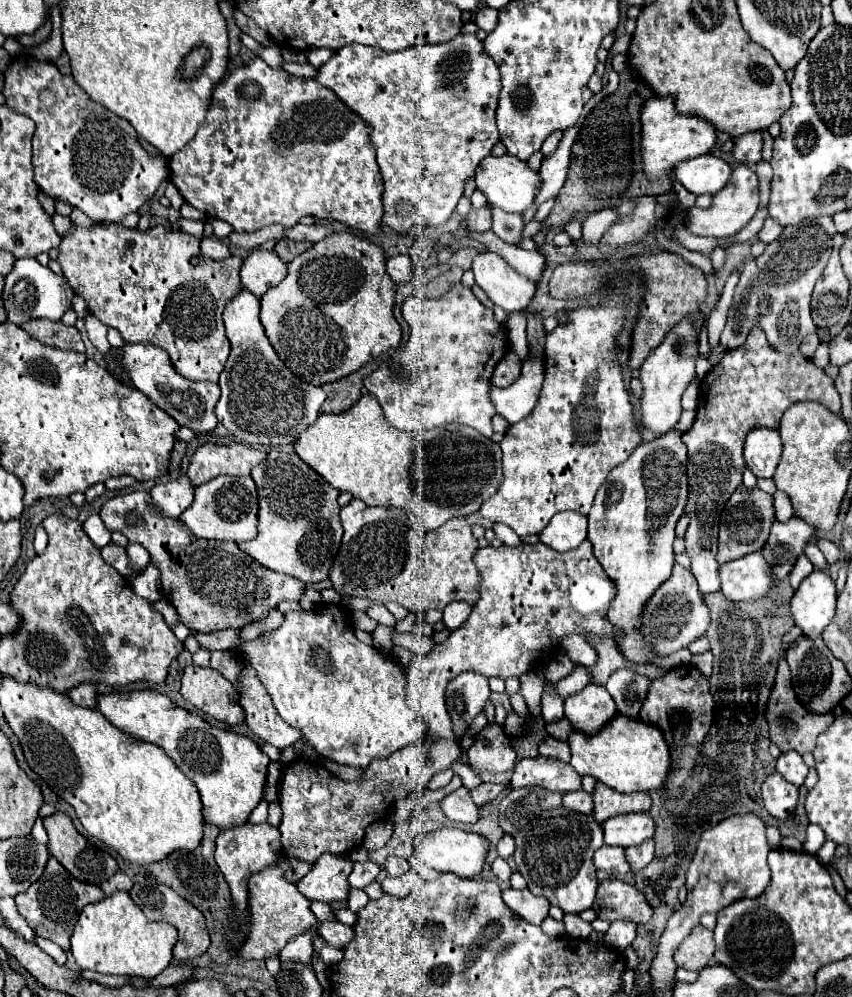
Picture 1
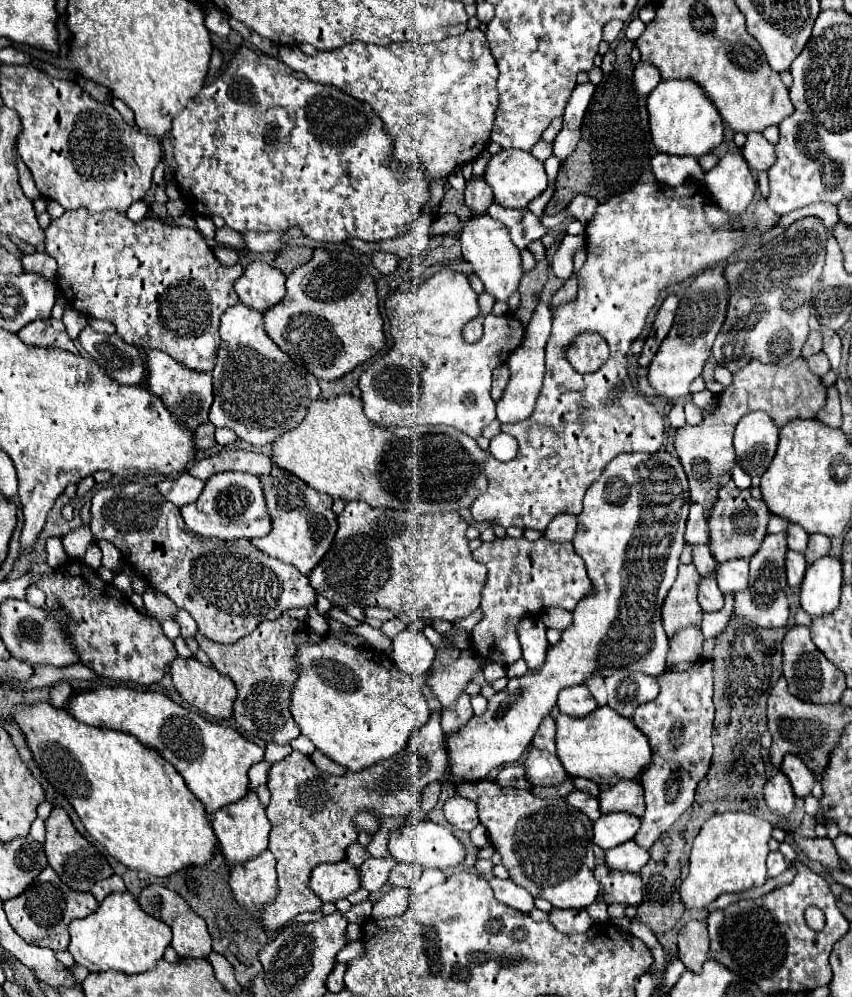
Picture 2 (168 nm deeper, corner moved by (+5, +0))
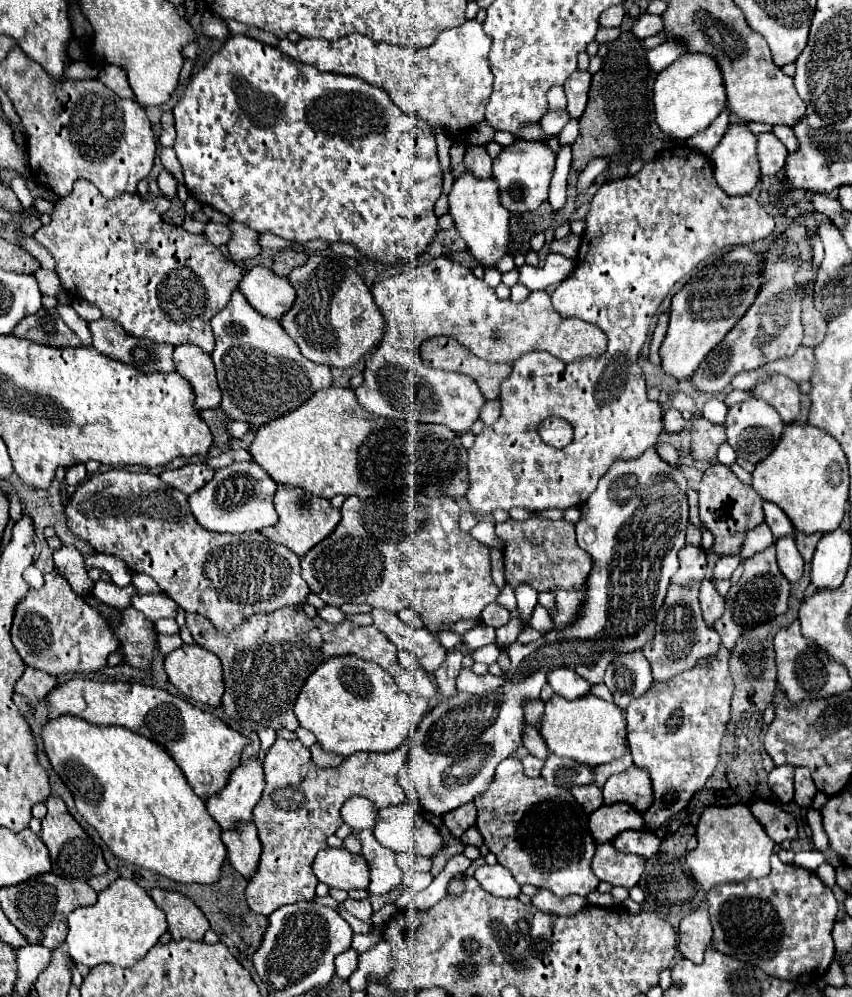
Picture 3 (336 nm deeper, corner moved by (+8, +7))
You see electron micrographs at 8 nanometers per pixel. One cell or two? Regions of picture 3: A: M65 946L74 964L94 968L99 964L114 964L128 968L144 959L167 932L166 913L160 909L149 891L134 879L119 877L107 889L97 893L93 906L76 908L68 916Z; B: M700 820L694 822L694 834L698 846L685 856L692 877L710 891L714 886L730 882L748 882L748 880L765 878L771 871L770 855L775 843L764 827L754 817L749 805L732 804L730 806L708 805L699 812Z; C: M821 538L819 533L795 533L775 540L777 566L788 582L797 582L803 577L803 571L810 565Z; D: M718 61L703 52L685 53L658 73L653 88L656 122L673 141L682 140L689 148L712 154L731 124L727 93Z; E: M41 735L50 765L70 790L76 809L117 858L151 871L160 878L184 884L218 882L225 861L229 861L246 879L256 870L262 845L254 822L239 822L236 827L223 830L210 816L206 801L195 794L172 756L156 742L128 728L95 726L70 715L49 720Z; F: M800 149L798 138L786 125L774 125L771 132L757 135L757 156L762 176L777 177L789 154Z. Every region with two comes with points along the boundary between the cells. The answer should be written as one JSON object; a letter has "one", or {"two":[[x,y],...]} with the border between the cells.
{"A":"one","B":"one","C":{"two":[[795,535],[795,545],[806,565]]},"D":{"two":[[726,107],[703,130],[696,132],[684,142]]},"E":{"two":[[223,830],[220,839],[226,850],[227,860]]},"F":{"two":[[771,132],[783,143],[789,153]]}}

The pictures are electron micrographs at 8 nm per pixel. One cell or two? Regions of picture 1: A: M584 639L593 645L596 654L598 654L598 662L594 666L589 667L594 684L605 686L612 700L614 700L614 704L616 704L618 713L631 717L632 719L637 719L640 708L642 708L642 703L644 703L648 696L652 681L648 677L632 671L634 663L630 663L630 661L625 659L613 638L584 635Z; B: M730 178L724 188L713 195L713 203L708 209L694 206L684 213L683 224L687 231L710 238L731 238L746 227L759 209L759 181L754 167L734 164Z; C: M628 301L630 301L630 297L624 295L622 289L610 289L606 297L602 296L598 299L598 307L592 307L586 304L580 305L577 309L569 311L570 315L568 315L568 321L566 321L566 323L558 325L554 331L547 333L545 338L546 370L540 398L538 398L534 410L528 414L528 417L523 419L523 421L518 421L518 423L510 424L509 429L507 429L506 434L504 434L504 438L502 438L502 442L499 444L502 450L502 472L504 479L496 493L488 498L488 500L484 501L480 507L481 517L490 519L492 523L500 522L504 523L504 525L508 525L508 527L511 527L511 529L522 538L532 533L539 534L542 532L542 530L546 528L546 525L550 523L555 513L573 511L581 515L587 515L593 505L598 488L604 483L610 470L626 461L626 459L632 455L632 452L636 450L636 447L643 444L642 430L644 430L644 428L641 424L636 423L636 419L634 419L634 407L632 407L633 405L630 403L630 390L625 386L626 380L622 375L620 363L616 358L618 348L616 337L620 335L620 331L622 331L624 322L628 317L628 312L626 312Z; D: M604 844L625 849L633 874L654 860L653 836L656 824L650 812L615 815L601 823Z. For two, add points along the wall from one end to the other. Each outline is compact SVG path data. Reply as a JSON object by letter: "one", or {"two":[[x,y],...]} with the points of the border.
{"A":{"two":[[631,669],[629,667],[617,668],[607,677],[605,685]]},"B":"one","C":"one","D":{"two":[[652,838],[639,844],[627,847]]}}

